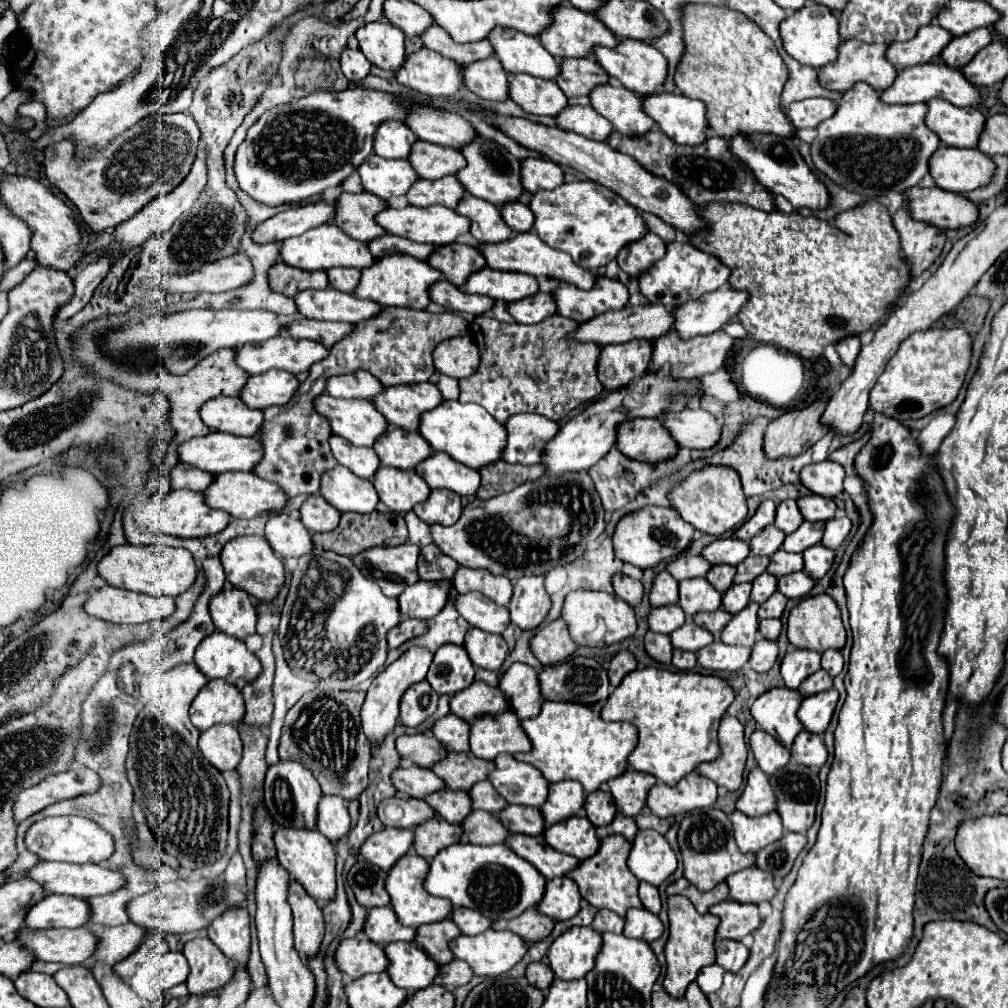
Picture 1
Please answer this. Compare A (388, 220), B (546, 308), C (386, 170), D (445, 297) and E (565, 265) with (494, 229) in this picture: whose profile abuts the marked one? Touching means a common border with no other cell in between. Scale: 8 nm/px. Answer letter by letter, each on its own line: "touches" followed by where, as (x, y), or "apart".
A: touches (465, 217)
B: apart
C: apart
D: apart
E: touches (495, 243)

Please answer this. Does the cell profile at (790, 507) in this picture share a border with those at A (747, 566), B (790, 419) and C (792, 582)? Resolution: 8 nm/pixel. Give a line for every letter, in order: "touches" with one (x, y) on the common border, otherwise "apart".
A: apart
B: apart
C: apart

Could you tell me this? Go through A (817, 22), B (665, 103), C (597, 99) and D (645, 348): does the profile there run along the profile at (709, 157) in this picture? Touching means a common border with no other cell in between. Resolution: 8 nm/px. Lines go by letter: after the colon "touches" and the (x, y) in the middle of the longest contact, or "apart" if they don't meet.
A: apart
B: touches (676, 141)
C: touches (633, 135)
D: apart

